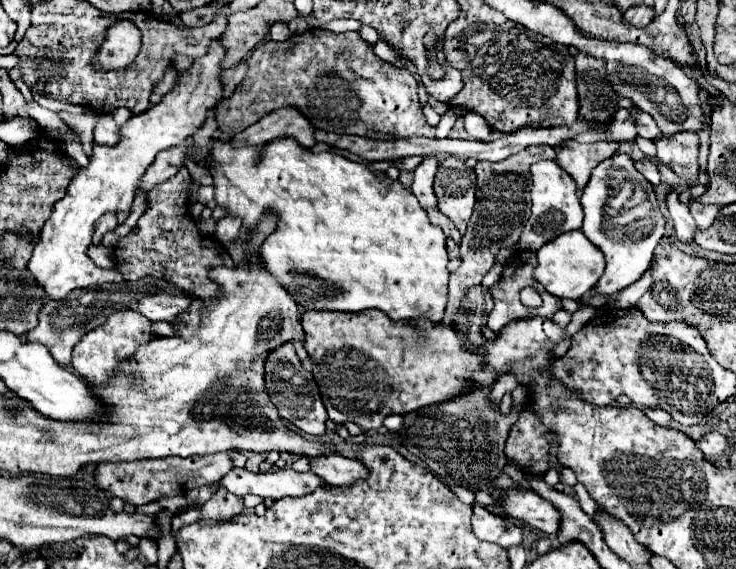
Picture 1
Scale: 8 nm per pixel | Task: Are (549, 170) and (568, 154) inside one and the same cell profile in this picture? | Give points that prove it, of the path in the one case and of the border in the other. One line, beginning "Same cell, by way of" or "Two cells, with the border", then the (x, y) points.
Two cells, with the border (556, 159), (557, 163), (566, 172), (568, 172), (568, 174), (572, 176), (572, 178), (574, 179), (574, 182), (576, 182), (578, 194), (580, 195)

